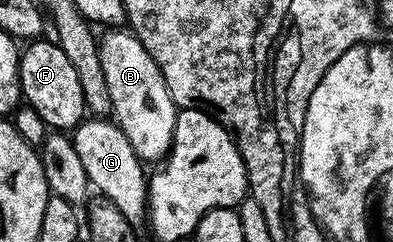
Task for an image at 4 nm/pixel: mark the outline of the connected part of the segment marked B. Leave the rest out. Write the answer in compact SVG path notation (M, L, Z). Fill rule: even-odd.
M120 27L113 28L98 41L102 75L106 77L106 91L110 91L111 116L126 139L130 139L130 147L134 147L141 161L160 163L172 150L178 110L174 99L170 99L170 91L166 87L166 79L162 79L158 63L154 63L135 33L124 31Z

